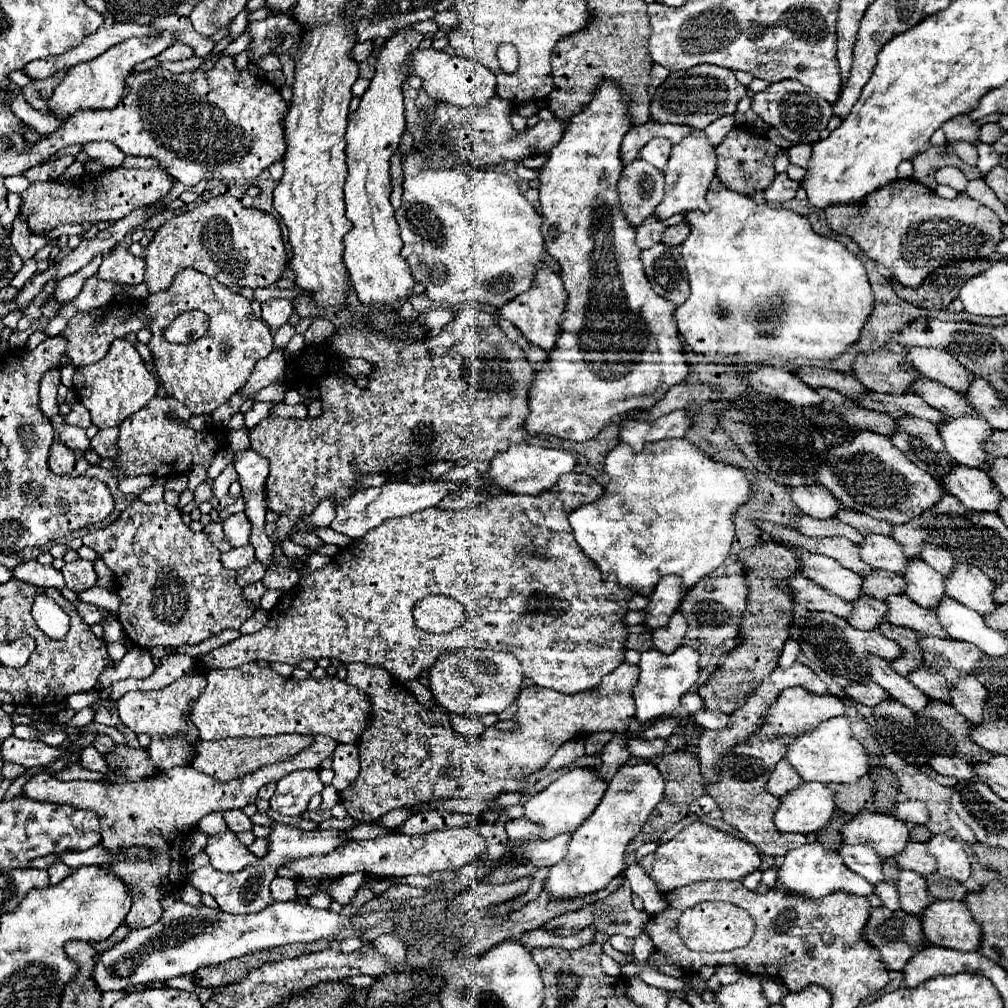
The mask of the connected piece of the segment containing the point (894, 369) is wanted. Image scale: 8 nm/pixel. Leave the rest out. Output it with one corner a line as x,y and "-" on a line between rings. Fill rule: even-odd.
887,348
857,354
853,376
869,390
875,392
907,392
913,378
921,376
899,352

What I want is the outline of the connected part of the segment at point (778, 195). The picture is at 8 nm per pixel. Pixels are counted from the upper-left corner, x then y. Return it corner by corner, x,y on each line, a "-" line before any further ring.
785,172
783,174
777,174
775,180
771,182
771,186
763,192
765,194
765,200
767,202
777,202
777,204
783,204
783,202
789,202
795,198
795,192
797,192
799,184
795,180
791,180

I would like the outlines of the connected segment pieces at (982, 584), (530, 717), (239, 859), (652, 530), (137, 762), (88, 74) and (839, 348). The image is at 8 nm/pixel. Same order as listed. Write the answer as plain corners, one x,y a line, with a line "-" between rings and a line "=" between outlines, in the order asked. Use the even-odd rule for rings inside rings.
955,564
951,574
945,576
945,594
959,600
961,604
969,606
971,610
975,610
979,614
989,614
995,610
995,600
991,598
993,588
995,588
995,584
973,564
=
623,662
619,668
615,668
611,674
607,674
599,686
579,692
579,694
561,694
555,690
547,690
541,686
531,686
531,688
523,688
517,704
519,710
515,714
515,728
513,730
497,730
497,728
487,728
485,734
481,736
481,750
479,750
479,768
491,776
497,778
525,778
533,772
539,772
541,768
545,768
545,764
549,762
549,758
557,752
557,748
563,742
569,740
581,740
593,732
615,732
615,734
623,734
629,728
629,722
635,716
635,704
631,698
633,686
637,684
637,676
639,676
639,668
637,664
629,664
=
221,832
209,838
205,854
211,858
211,866
219,872
237,872
249,864
255,864
257,856
243,846
233,832
=
669,438
645,444
641,454
633,454
625,444
615,446
607,454
605,472
609,476
605,494
569,514
577,544
597,564
603,576
615,574
621,586
635,594
651,596
663,576
681,576
683,586
691,588
727,560
735,536
731,516
749,498
749,482
741,468
713,462
683,438
=
137,734
137,740
143,748
133,748
127,744
115,744
111,752
107,752
103,758
111,772
121,778
123,782
139,782
149,776
155,776
157,768
153,760
149,760
149,752
145,750
151,742
149,734
=
163,32
157,36
129,38
121,44
115,44
113,48
105,50
101,56
93,58
91,62
73,66
67,72
67,76
61,80
61,84
55,88
55,92
49,100
49,108
53,110
53,114
59,120
65,120
67,116
71,116
73,112
77,112
81,108
113,108
113,106
117,106
117,102
123,98
125,78
133,72
135,64
159,56
163,50
167,50
175,42
177,42
175,32
=
721,188
717,192
709,190
707,192
707,204
711,206
709,212
693,210
693,212
685,214
685,220
691,224
691,234
681,244
681,256
685,260
685,268
689,274
691,294
689,294
685,304
675,308
673,316
675,316
677,328
683,336
683,342
687,344
689,350
699,352
699,354
707,354
709,362
719,362
719,364
771,364
771,362
773,364
777,364
777,362
787,364
787,362
795,362
797,358
827,362
827,360
847,352
847,348
855,340
859,340
859,332
863,328
863,322
871,314
873,296
871,296
867,272
865,272
861,260
855,254
851,254
845,248
845,244
841,244
839,240
833,240
829,236
821,236
821,234
813,232
809,220
795,214
793,210
779,210
779,208
769,208
767,204
755,204
747,196
737,194
733,190
727,190
727,188

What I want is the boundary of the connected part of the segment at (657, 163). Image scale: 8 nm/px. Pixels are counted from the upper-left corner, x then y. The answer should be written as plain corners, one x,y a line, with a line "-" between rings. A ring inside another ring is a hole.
653,138
649,140
641,152
639,152
639,158
647,160
649,164
653,164
655,168
663,170
667,166
667,160
669,160
669,152
671,152
671,140
665,140
665,138

